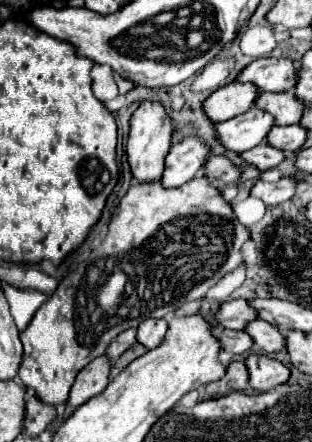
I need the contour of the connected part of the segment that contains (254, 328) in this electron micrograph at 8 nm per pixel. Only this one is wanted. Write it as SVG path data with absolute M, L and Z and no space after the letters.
M251 320L243 332L247 332L253 340L253 344L257 348L261 348L263 352L271 354L271 352L279 352L283 350L283 334L277 328L271 328L271 324L263 322L263 320Z

